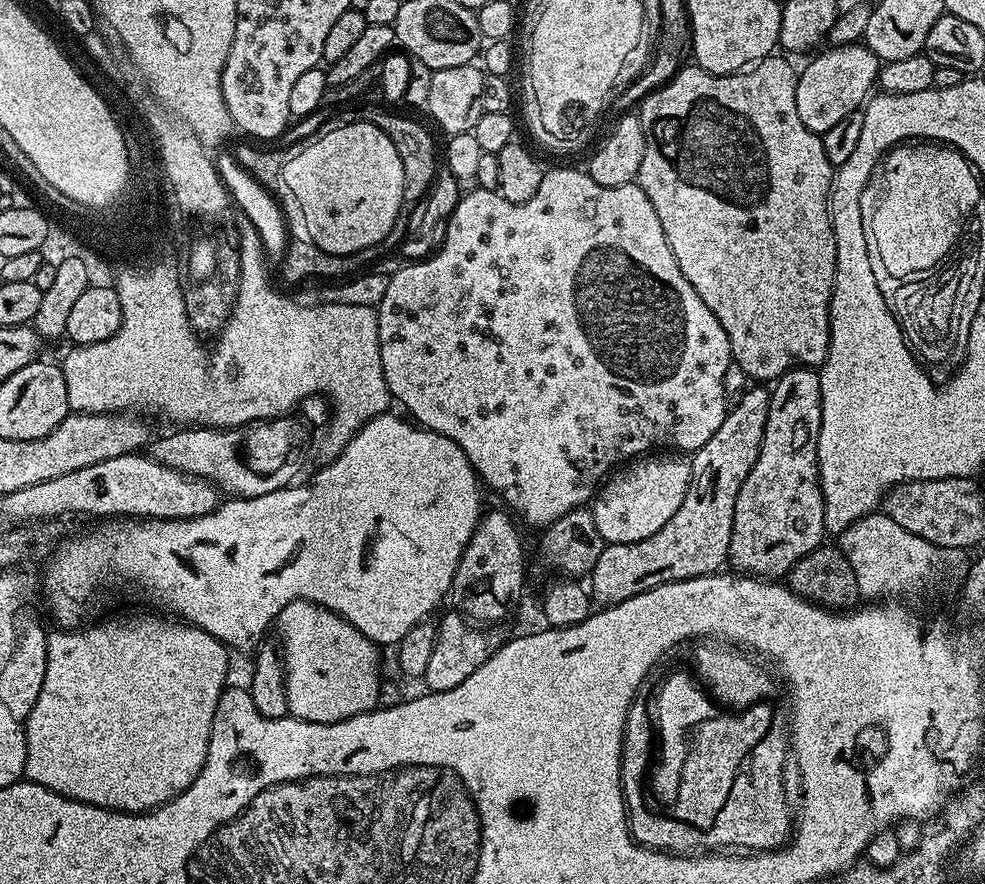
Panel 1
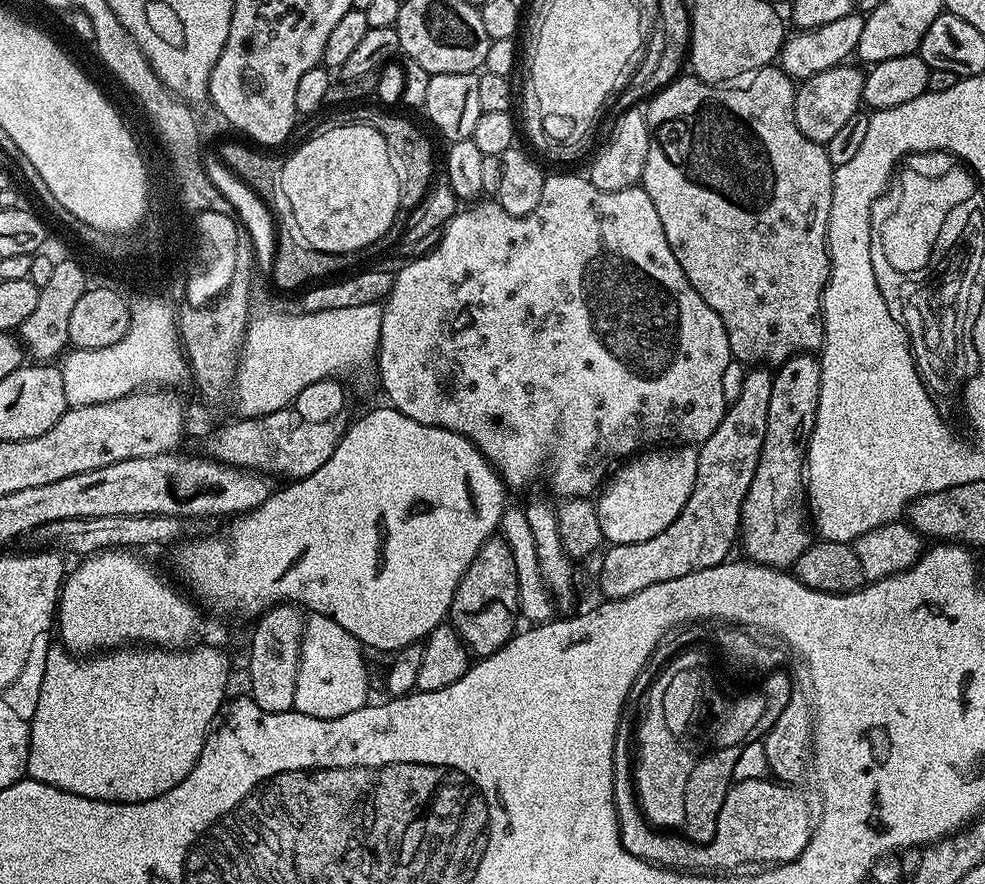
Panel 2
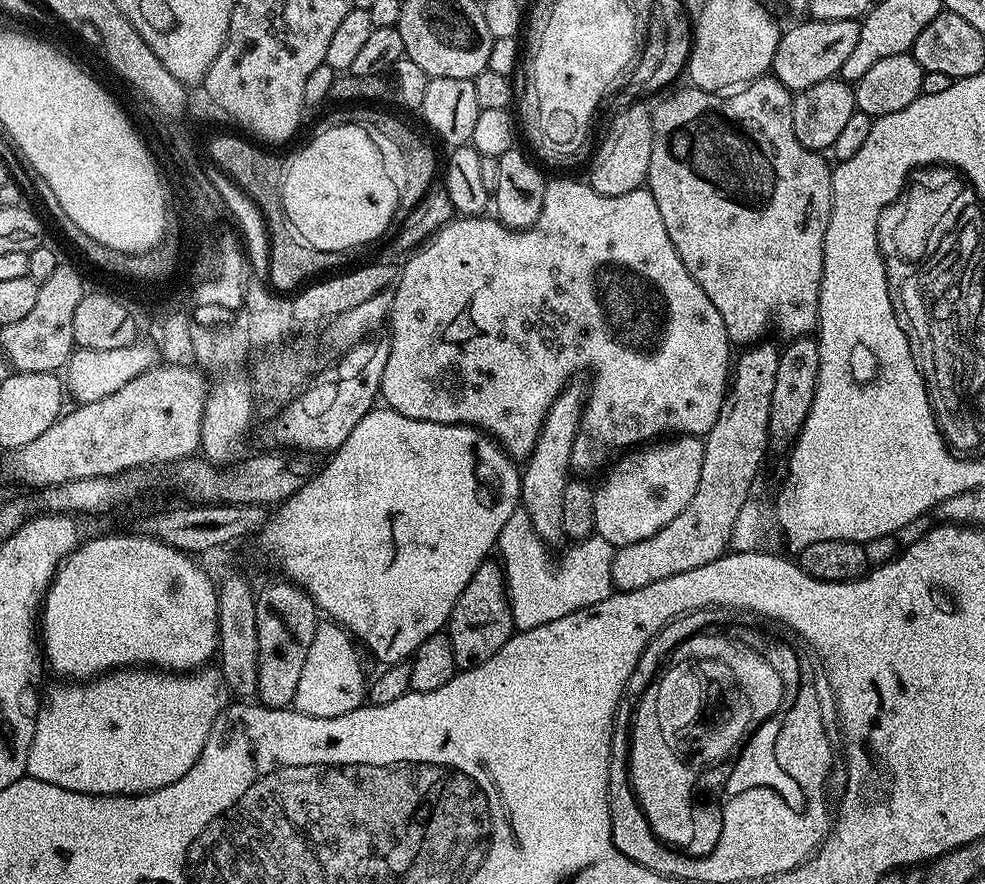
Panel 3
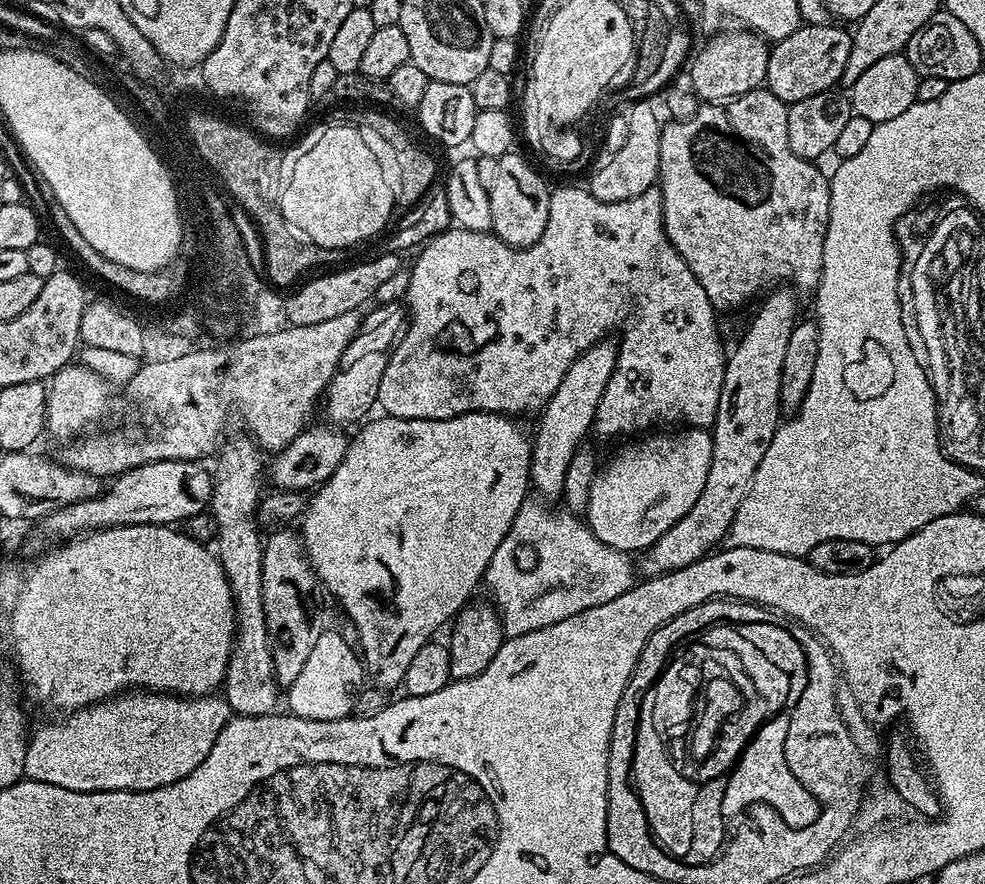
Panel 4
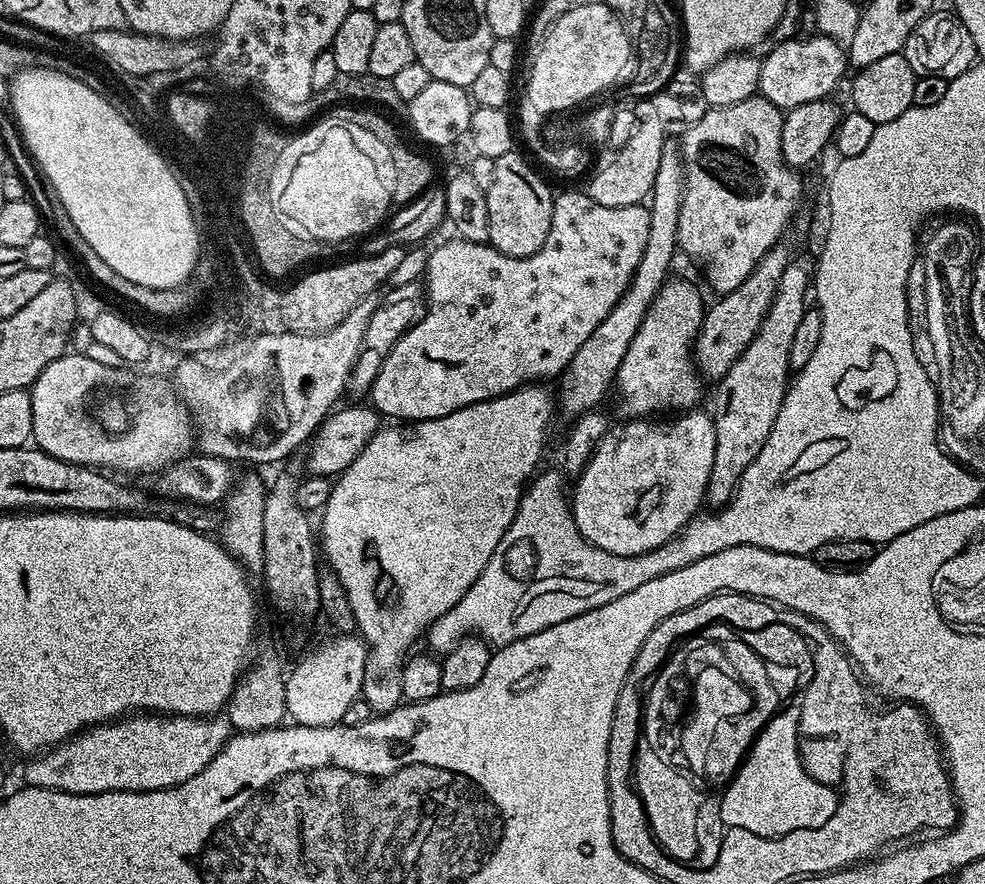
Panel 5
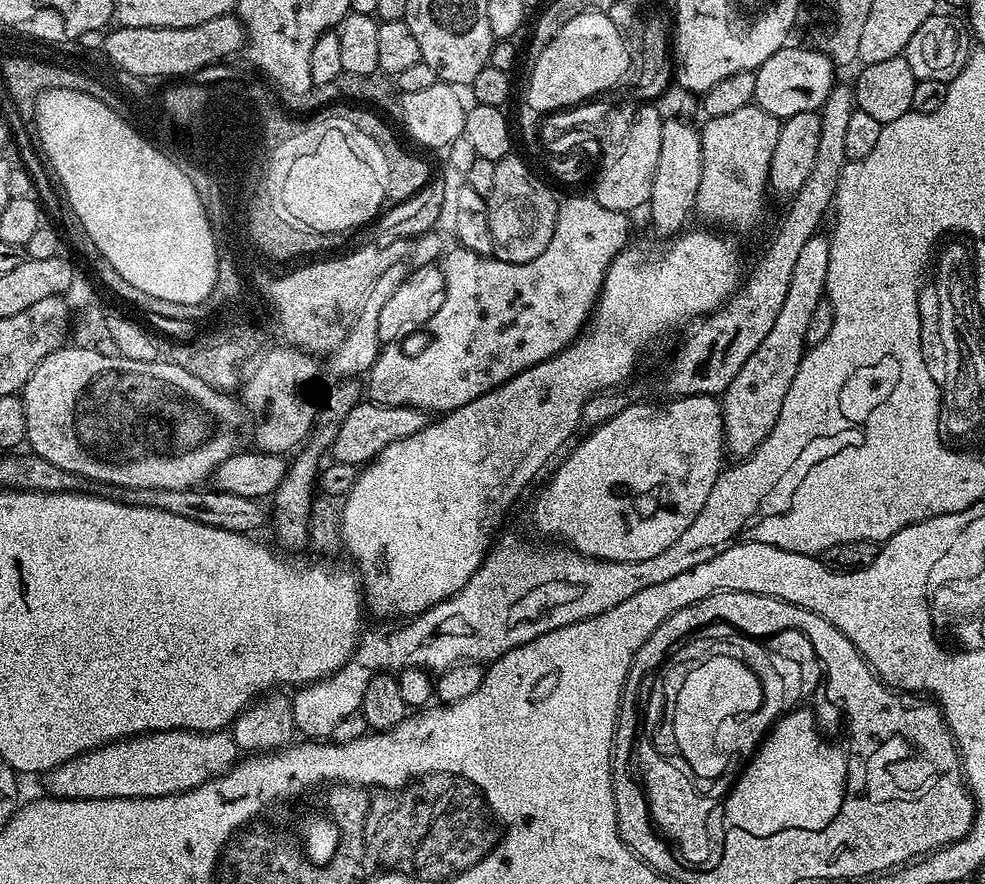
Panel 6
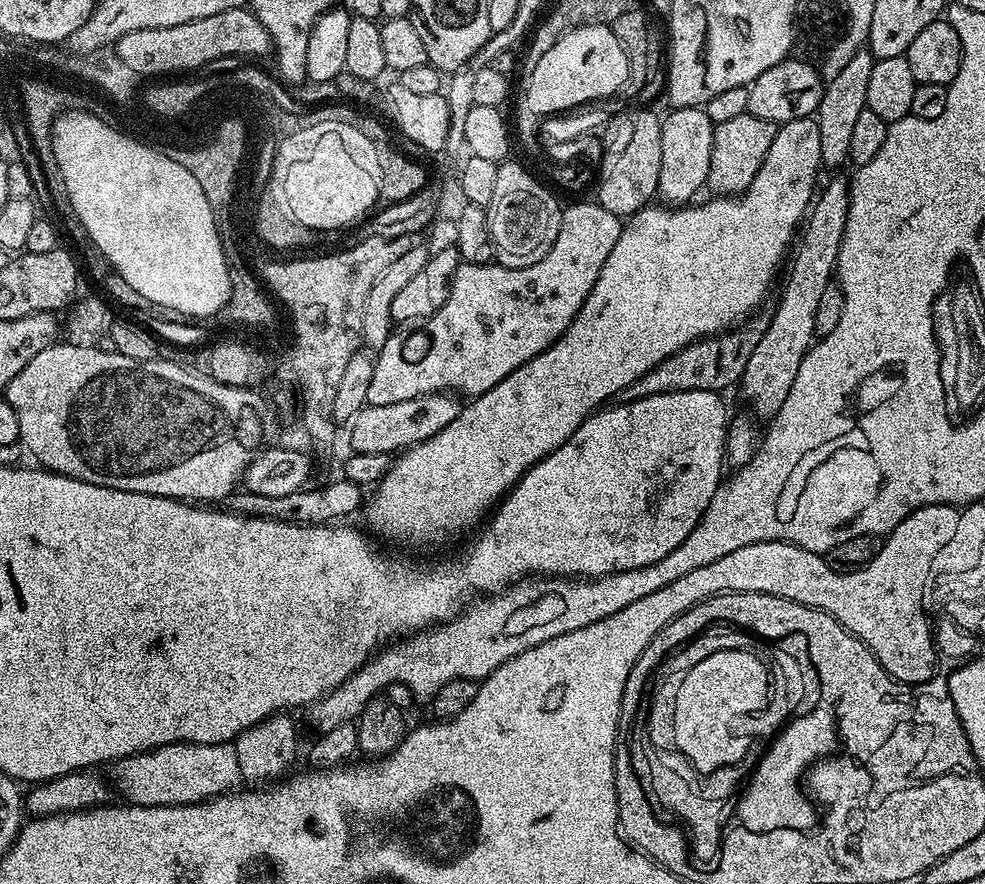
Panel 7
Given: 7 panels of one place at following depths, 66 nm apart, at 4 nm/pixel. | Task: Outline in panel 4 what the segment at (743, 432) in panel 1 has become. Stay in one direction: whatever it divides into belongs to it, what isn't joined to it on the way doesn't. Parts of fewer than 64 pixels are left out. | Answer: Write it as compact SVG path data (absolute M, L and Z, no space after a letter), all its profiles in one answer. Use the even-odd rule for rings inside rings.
M784 286L769 291L759 301L760 309L753 314L752 325L745 330L736 349L727 353L716 421L710 429L712 457L710 474L706 474L706 486L702 486L698 502L690 506L690 514L674 522L674 526L670 526L658 542L644 549L638 560L638 568L644 571L645 577L661 576L682 566L690 566L690 562L698 562L723 541L734 522L744 491L754 478L754 470L758 470L758 462L762 462L766 446L770 446L782 420L782 358L786 354L790 330L798 323L796 300L791 294Z

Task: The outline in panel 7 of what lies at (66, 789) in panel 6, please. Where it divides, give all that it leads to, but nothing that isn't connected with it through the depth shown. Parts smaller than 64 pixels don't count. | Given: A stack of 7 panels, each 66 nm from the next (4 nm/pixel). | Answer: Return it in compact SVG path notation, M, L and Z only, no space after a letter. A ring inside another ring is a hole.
M167 744L153 752L140 752L119 761L116 768L115 791L120 791L125 801L138 806L174 806L175 804L203 804L214 796L225 795L241 783L242 777L236 761L236 749L226 744Z

